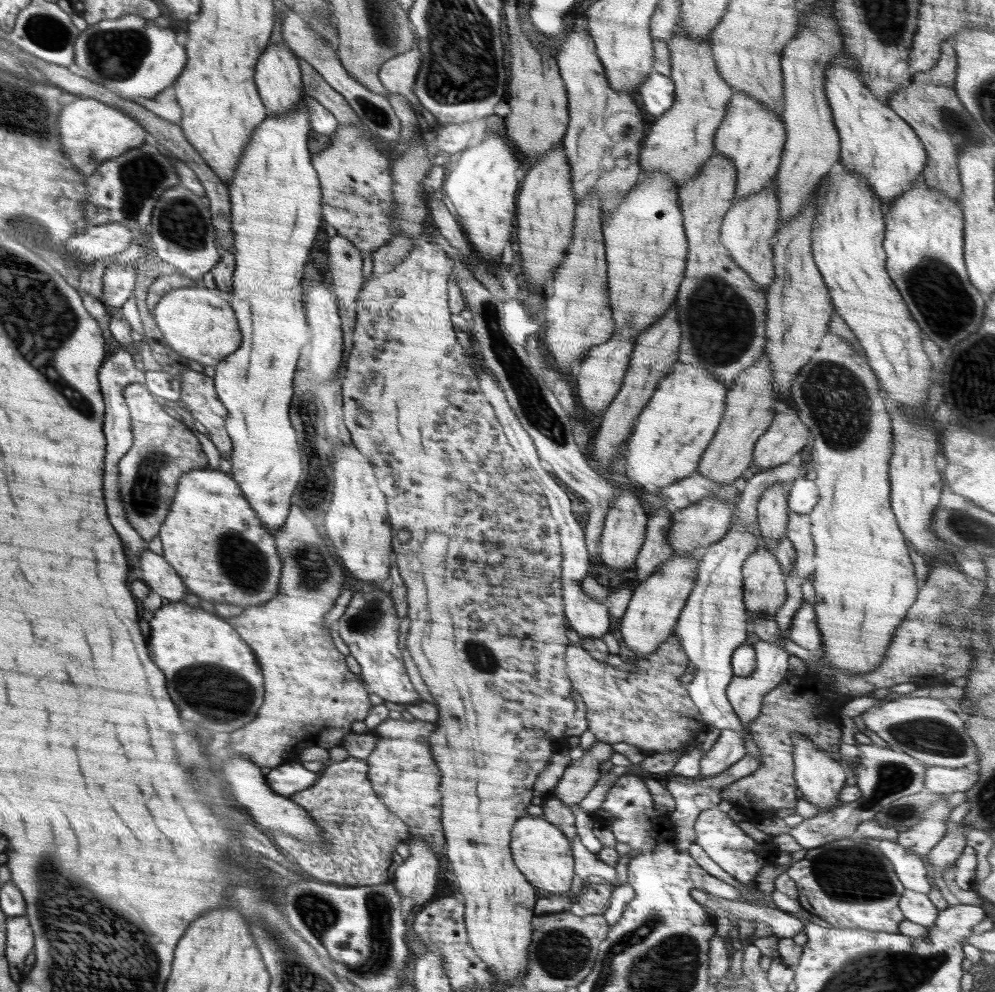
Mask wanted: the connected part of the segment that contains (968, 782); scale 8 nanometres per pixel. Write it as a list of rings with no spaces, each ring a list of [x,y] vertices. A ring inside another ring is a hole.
[[[930,766],[925,770],[923,786],[935,795],[950,795],[955,792],[966,792],[978,781],[979,774],[975,767],[945,768]]]

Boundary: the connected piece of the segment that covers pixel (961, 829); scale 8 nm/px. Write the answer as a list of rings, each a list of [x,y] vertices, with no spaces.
[[[954,825],[956,828],[950,832],[946,832],[944,838],[930,850],[926,856],[929,872],[935,879],[935,884],[940,890],[943,898],[949,905],[958,905],[960,901],[950,892],[948,885],[942,874],[955,864],[958,857],[962,854],[966,847],[966,832],[969,828],[965,825]]]

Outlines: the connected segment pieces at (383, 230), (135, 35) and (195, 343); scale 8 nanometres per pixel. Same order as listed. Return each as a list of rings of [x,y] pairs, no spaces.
[[[338,125],[330,139],[330,146],[310,160],[321,186],[322,218],[364,255],[373,254],[396,237],[392,230],[392,214],[396,211],[390,174],[392,161],[356,126]]]
[[[126,14],[125,17],[88,25],[84,31],[80,31],[74,43],[74,64],[84,72],[83,76],[102,82],[103,87],[114,88],[118,96],[130,100],[152,100],[162,90],[173,86],[176,77],[185,69],[186,60],[186,48],[178,44],[172,28],[149,25],[148,19],[138,14]]]
[[[188,286],[171,290],[158,300],[152,316],[172,350],[203,365],[216,367],[223,364],[223,360],[238,350],[242,342],[234,309],[218,288]]]

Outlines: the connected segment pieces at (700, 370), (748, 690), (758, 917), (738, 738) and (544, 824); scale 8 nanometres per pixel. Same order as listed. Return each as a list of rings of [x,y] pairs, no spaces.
[[[676,361],[672,365],[672,371],[658,383],[648,405],[636,418],[632,434],[627,440],[627,465],[624,467],[626,476],[639,488],[652,493],[656,488],[671,485],[696,472],[702,453],[714,438],[722,421],[728,391],[726,383],[720,381],[714,373],[708,373],[704,367]]]
[[[760,639],[753,644],[753,647],[756,652],[756,669],[743,677],[734,676],[728,687],[726,687],[728,700],[738,717],[740,717],[742,727],[746,731],[748,731],[748,725],[760,715],[761,704],[766,694],[785,680],[786,673],[789,671],[788,660],[790,660],[790,654],[784,649],[782,643],[772,643],[772,641]]]
[[[693,889],[690,896],[702,906],[706,905],[706,907],[716,909],[718,912],[720,910],[728,911],[744,920],[764,922],[772,928],[773,934],[779,938],[792,938],[804,930],[804,924],[798,918],[786,911],[781,911],[776,906],[727,900],[697,889]]]
[[[722,729],[715,746],[702,756],[700,775],[696,779],[719,776],[724,770],[739,762],[746,755],[744,746],[748,741],[750,740],[734,730]]]
[[[524,814],[516,820],[511,832],[511,853],[514,864],[536,890],[552,895],[570,892],[574,872],[573,845],[554,824],[543,816]]]

